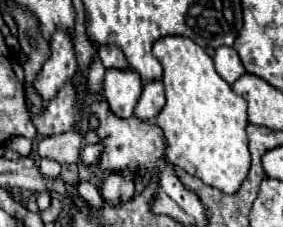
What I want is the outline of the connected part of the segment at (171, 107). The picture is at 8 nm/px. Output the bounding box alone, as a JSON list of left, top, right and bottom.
[153,35,251,193]

